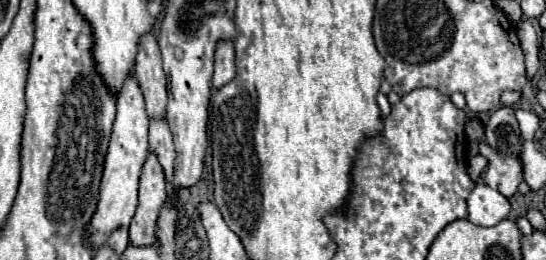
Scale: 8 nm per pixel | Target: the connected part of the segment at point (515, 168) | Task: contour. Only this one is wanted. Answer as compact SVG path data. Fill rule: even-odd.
M479 143L479 151L483 157L489 159L487 171L485 171L485 183L491 189L497 189L505 197L511 197L521 181L521 161L515 155L501 155L493 153L493 149L487 143Z

